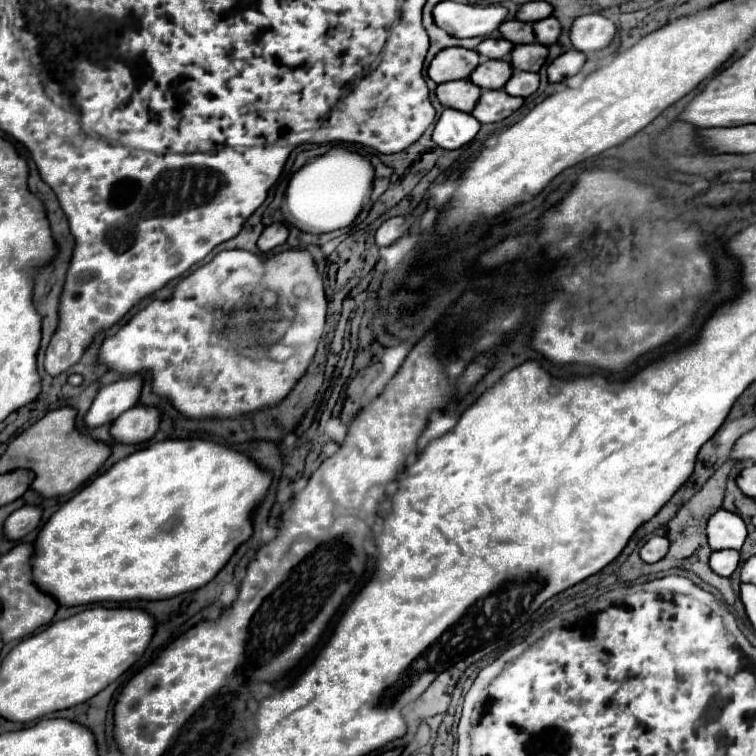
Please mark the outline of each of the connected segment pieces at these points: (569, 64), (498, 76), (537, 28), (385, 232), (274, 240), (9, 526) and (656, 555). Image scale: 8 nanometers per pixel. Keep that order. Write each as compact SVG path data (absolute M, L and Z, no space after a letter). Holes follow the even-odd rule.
M567 50L565 54L557 56L549 68L547 68L547 74L549 74L549 82L561 82L563 78L569 78L569 76L575 76L583 64L585 64L585 54L579 52L579 50Z
M485 60L471 72L469 78L479 88L497 90L497 88L505 86L505 82L511 78L511 74L513 74L513 70L507 60Z
M553 16L551 18L543 18L543 20L533 24L533 34L535 34L537 42L541 42L543 46L551 46L551 44L557 42L557 38L561 34L561 24ZM543 38L547 38L547 40L543 40Z
M393 216L389 220L385 220L379 230L375 232L375 242L377 246L389 246L393 244L395 240L399 240L405 232L403 232L403 222L405 222L405 216Z
M273 222L273 224L265 226L263 234L261 234L259 240L257 240L257 248L259 248L261 252L269 252L269 250L277 248L279 244L283 244L283 242L287 240L287 234L289 234L287 224Z
M23 506L15 510L3 524L3 536L7 540L21 540L29 532L33 532L39 526L41 520L41 510L35 506Z
M653 536L653 538L649 538L649 540L643 544L643 548L639 550L639 556L641 556L643 562L653 564L653 562L661 560L661 558L667 554L667 548L669 548L669 540L667 540L667 538L663 538L663 536Z

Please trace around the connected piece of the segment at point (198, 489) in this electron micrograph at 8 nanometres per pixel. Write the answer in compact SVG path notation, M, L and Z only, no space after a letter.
M165 440L153 444L153 448L143 448L117 464L113 464L107 472L99 474L95 480L91 480L81 492L77 492L69 502L65 502L39 530L37 538L33 540L33 582L41 588L41 592L47 592L49 596L57 598L59 606L79 606L79 604L93 604L93 602L131 602L131 600L165 600L173 598L183 592L197 590L211 582L217 572L227 564L227 560L233 556L237 546L245 542L253 534L251 526L251 514L257 508L257 504L265 498L271 484L271 472L261 470L253 460L247 456L209 442L209 440Z

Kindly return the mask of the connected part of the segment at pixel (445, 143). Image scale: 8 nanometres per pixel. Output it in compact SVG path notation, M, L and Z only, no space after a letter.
M445 108L433 130L433 140L437 146L445 150L455 150L471 142L475 134L479 132L479 128L481 124L471 114L459 112L453 108Z

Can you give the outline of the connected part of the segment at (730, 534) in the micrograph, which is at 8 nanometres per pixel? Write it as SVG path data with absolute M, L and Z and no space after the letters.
M717 510L707 522L707 542L711 550L741 550L745 538L747 526L743 526L743 520L729 510Z

